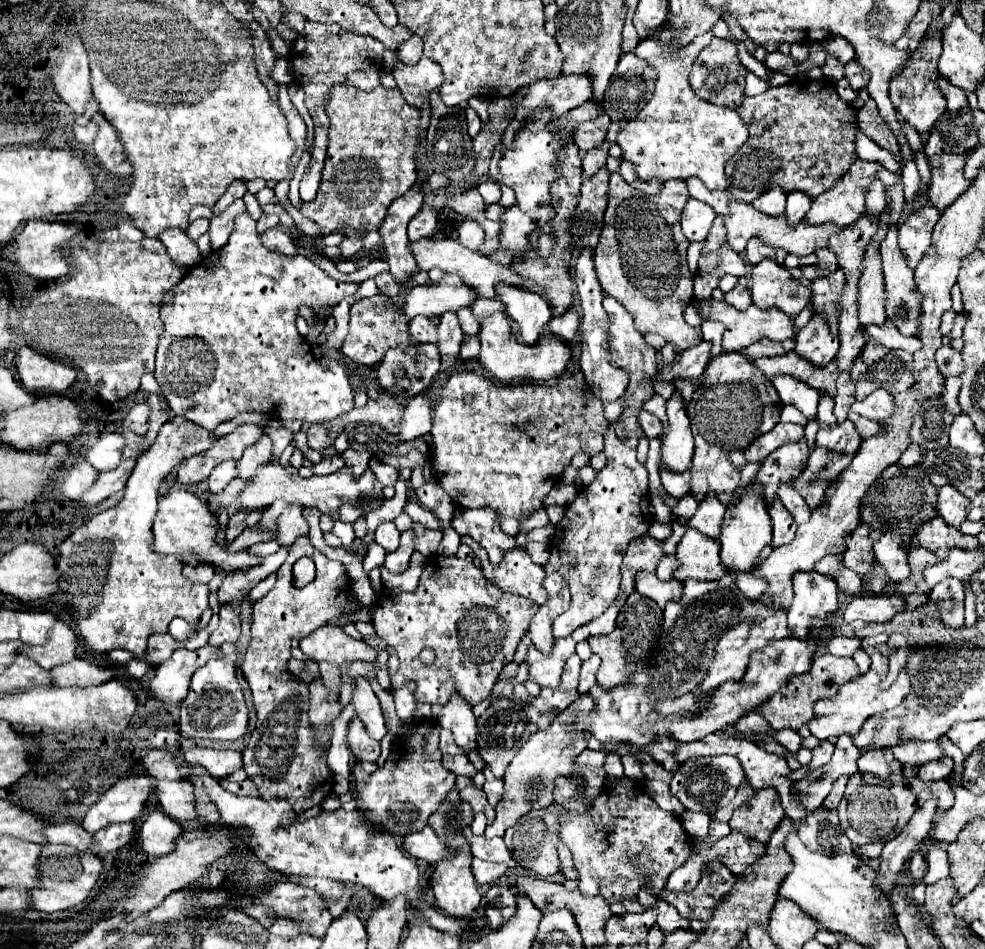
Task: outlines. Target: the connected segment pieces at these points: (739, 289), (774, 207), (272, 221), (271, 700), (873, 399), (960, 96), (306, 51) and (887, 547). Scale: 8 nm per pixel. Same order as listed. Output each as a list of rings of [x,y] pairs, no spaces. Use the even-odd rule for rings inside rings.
[[[736,285],[732,291],[728,291],[728,293],[724,293],[724,299],[728,301],[728,303],[732,303],[734,307],[738,307],[738,309],[746,309],[750,303],[752,303],[752,297],[750,297],[750,291],[746,289],[746,287],[742,287],[742,285]]]
[[[772,187],[772,191],[766,191],[758,199],[752,201],[752,207],[756,211],[762,211],[766,215],[784,215],[786,207],[786,193],[780,191],[780,187]]]
[[[262,213],[262,217],[256,221],[258,233],[264,233],[266,229],[272,229],[272,227],[276,227],[276,225],[278,225],[278,217],[276,217],[276,215],[266,215],[266,213]]]
[[[300,537],[278,569],[274,589],[254,603],[252,639],[242,661],[242,673],[252,689],[258,721],[244,749],[244,771],[256,783],[260,797],[286,799],[296,813],[320,805],[326,795],[332,793],[334,773],[326,765],[330,743],[324,751],[316,751],[316,739],[312,739],[312,725],[308,723],[308,685],[288,671],[288,659],[292,657],[290,641],[292,637],[310,635],[316,627],[326,625],[328,619],[338,619],[344,609],[350,609],[350,601],[354,599],[350,585],[348,571],[340,561],[328,559],[308,543],[308,537]],[[300,557],[310,557],[316,563],[316,579],[304,589],[292,585],[292,565]]]
[[[878,389],[872,395],[868,395],[866,399],[856,401],[852,405],[852,411],[862,417],[868,417],[872,421],[880,421],[880,419],[884,419],[884,415],[892,415],[892,407],[894,407],[892,393],[888,393],[886,389]]]
[[[938,79],[938,87],[940,87],[942,93],[946,95],[948,111],[958,111],[958,109],[962,109],[964,105],[968,105],[966,93],[964,93],[960,87],[954,87],[954,85],[948,83],[946,79]]]
[[[306,23],[306,29],[290,43],[288,59],[292,63],[292,75],[294,83],[300,83],[300,87],[306,93],[306,107],[314,121],[314,153],[310,159],[310,165],[306,167],[302,181],[300,181],[300,197],[302,201],[310,201],[316,197],[322,167],[326,159],[326,147],[328,147],[328,117],[324,113],[324,101],[328,99],[328,89],[334,87],[334,83],[352,83],[358,89],[374,89],[380,85],[380,73],[384,71],[384,45],[372,37],[356,35],[350,31],[344,31],[338,25],[332,23]]]
[[[894,531],[890,535],[882,535],[874,545],[876,561],[886,571],[890,583],[900,583],[910,575],[908,555],[900,549],[900,535]]]

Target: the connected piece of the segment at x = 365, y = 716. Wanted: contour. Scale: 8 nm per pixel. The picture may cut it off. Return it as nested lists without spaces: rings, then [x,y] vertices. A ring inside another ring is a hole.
[[[354,679],[354,683],[356,683],[356,691],[352,695],[352,703],[354,703],[356,715],[364,721],[364,727],[370,733],[370,737],[376,741],[382,741],[386,735],[386,725],[384,725],[378,697],[374,695],[372,685],[366,679]]]

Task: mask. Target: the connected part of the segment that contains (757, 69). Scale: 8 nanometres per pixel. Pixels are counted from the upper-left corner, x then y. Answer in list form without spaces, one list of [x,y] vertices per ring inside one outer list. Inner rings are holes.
[[[736,41],[736,45],[738,45],[738,55],[740,55],[742,65],[744,65],[748,71],[752,71],[754,75],[758,75],[760,79],[768,79],[768,73],[766,73],[764,63],[760,63],[760,61],[754,59],[754,57],[750,57],[750,55],[746,53],[746,47],[744,47],[740,41]]]

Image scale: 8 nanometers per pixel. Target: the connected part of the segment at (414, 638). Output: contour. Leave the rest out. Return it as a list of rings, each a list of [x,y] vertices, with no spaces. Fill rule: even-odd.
[[[434,555],[414,593],[386,595],[374,605],[372,625],[376,635],[398,653],[400,667],[392,675],[394,689],[416,681],[416,701],[420,703],[444,705],[452,693],[460,693],[470,705],[478,705],[492,693],[502,667],[512,661],[536,611],[536,603],[512,593],[494,601],[486,591],[482,571],[474,563]],[[426,647],[436,653],[432,665],[422,665],[418,657]]]

